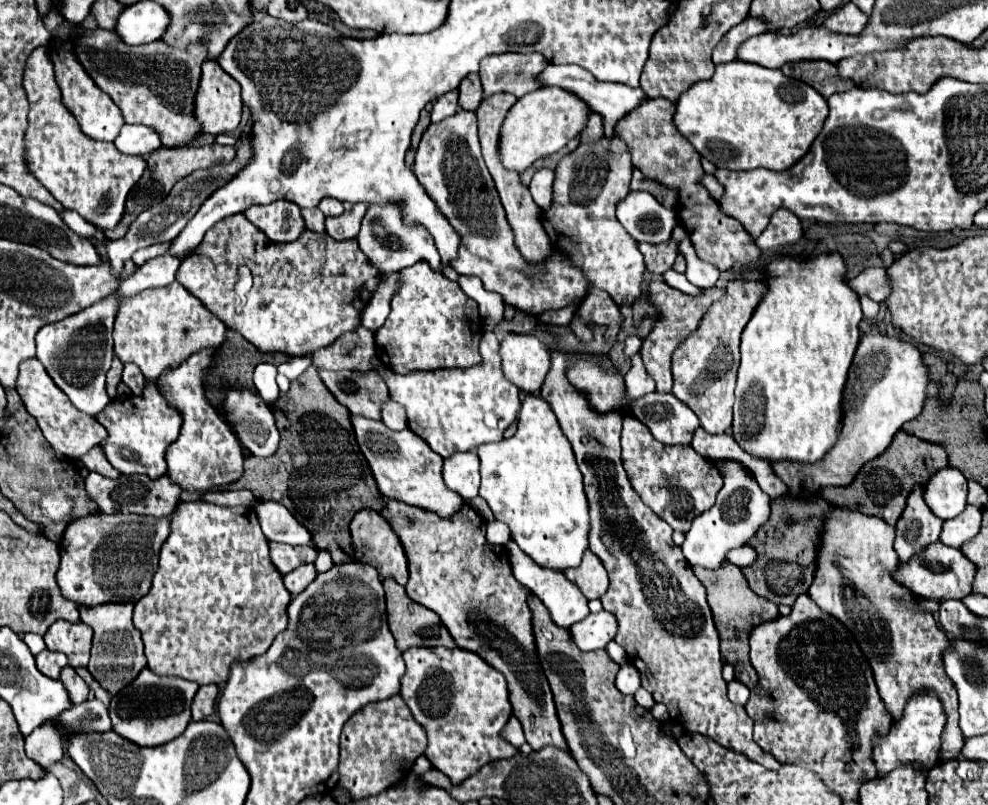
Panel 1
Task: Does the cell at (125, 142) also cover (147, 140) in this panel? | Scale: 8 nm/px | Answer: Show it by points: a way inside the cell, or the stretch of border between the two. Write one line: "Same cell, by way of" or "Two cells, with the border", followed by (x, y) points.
Same cell, by way of (136, 147)

